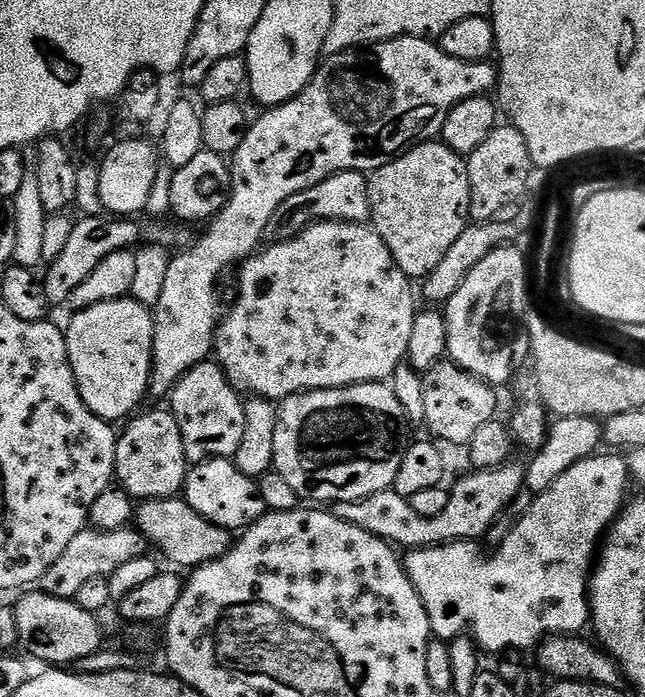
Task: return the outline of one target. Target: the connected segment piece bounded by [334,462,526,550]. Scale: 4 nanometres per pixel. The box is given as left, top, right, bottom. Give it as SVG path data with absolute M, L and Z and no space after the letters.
M509 462L502 468L482 468L469 471L469 476L464 476L456 485L450 488L450 506L438 518L422 518L410 506L407 496L399 496L395 490L370 494L370 498L362 498L354 502L342 502L335 505L334 511L342 522L350 522L378 538L391 542L404 550L414 548L434 548L441 544L453 544L456 540L479 541L480 536L487 537L491 533L492 527L501 519L504 508L511 509L515 505L516 497L520 495L524 487L524 473L526 471L523 463Z

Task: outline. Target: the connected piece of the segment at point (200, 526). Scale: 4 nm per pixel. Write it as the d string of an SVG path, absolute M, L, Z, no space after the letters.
M183 498L146 500L135 509L134 524L140 533L177 569L195 570L203 564L221 560L234 545L233 533L198 514Z

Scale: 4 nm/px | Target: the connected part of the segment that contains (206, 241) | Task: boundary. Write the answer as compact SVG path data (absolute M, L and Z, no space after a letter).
M399 36L393 40L383 40L380 44L369 44L365 47L355 49L351 52L343 52L337 56L327 57L316 69L316 75L312 77L311 82L304 87L304 92L298 94L290 102L279 104L276 108L270 108L261 111L260 117L253 119L248 126L246 138L242 138L242 146L238 146L238 150L230 157L230 167L232 169L232 197L228 199L228 205L220 211L214 219L207 225L208 228L200 237L189 243L183 250L177 251L175 255L169 259L168 269L166 270L166 282L162 286L162 298L158 298L158 302L154 305L154 350L152 351L152 383L150 385L151 395L167 397L172 389L176 387L181 378L190 371L194 366L205 363L213 355L216 347L216 329L218 327L218 317L221 315L220 304L216 301L216 287L220 284L220 279L227 274L228 271L235 269L244 263L249 256L253 255L261 247L260 240L265 239L264 231L270 222L270 218L274 218L274 210L278 210L278 206L282 206L282 202L286 202L286 198L290 198L294 194L298 194L302 190L306 190L310 186L314 186L318 182L322 182L326 178L330 178L339 172L362 172L371 174L377 172L382 166L386 166L390 161L395 160L401 152L407 152L409 148L425 142L432 142L437 139L442 130L442 126L446 122L446 118L450 114L450 110L456 104L461 104L464 100L469 100L475 96L483 96L491 93L498 84L498 68L492 62L462 62L458 58L450 58L450 54L442 51L439 43L431 40L423 40L422 38L414 38L413 36Z

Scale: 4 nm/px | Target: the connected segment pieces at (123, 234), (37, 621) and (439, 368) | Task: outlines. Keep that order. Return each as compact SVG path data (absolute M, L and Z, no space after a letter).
M99 215L88 216L85 220L77 219L72 225L72 237L70 242L66 242L66 250L62 250L62 254L47 265L48 273L43 273L42 279L49 305L67 305L72 299L74 290L78 290L78 286L82 286L82 282L86 282L86 278L90 278L94 270L98 270L102 258L110 258L110 254L135 249L141 243L140 228L135 224L137 222L135 219Z
M28 590L21 596L24 597L14 604L14 611L20 644L30 655L45 660L48 666L71 666L78 658L100 651L99 619L78 607L75 600L54 598L42 590Z
M451 359L441 360L429 372L423 373L423 377L422 399L426 401L424 424L433 432L431 435L437 441L445 445L448 443L467 446L474 434L478 434L478 430L482 430L482 426L486 426L486 422L490 422L497 415L497 389L491 384L485 384L477 376L471 376L469 372L453 364Z

